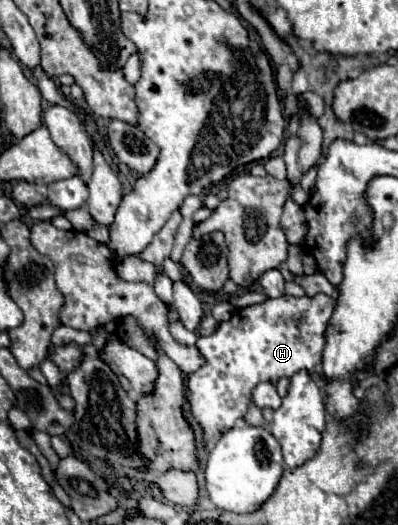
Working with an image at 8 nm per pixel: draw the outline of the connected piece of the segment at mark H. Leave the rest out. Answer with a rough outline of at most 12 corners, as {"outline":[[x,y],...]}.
{"outline":[[336,296],[270,298],[198,338],[188,376],[208,442],[252,388],[306,368],[324,380]]}

